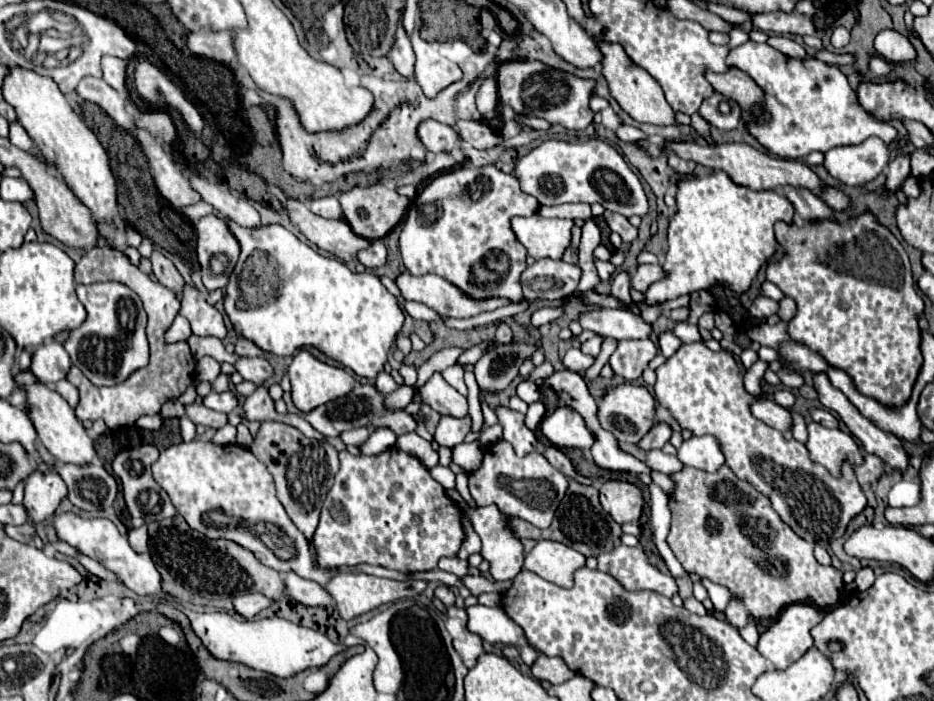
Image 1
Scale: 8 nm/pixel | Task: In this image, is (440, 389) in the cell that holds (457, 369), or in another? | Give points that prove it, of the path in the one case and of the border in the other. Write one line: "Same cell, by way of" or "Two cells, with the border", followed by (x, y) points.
Two cells, with the border (441, 372), (444, 379), (452, 387), (454, 387), (454, 389), (457, 389), (457, 391), (459, 391), (462, 395), (464, 395), (464, 397), (466, 397)

